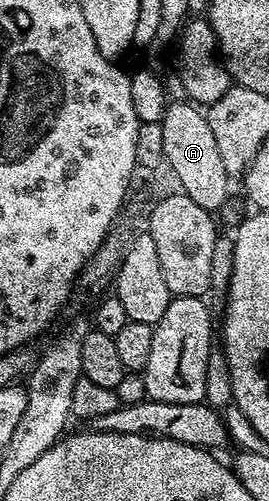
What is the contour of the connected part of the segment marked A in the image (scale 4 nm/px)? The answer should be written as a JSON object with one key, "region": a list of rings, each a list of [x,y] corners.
{"region":[[[172,100],[160,122],[164,136],[165,163],[177,177],[180,190],[187,197],[212,213],[218,212],[227,201],[231,178],[225,171],[221,151],[217,148],[206,114],[192,102]]]}

